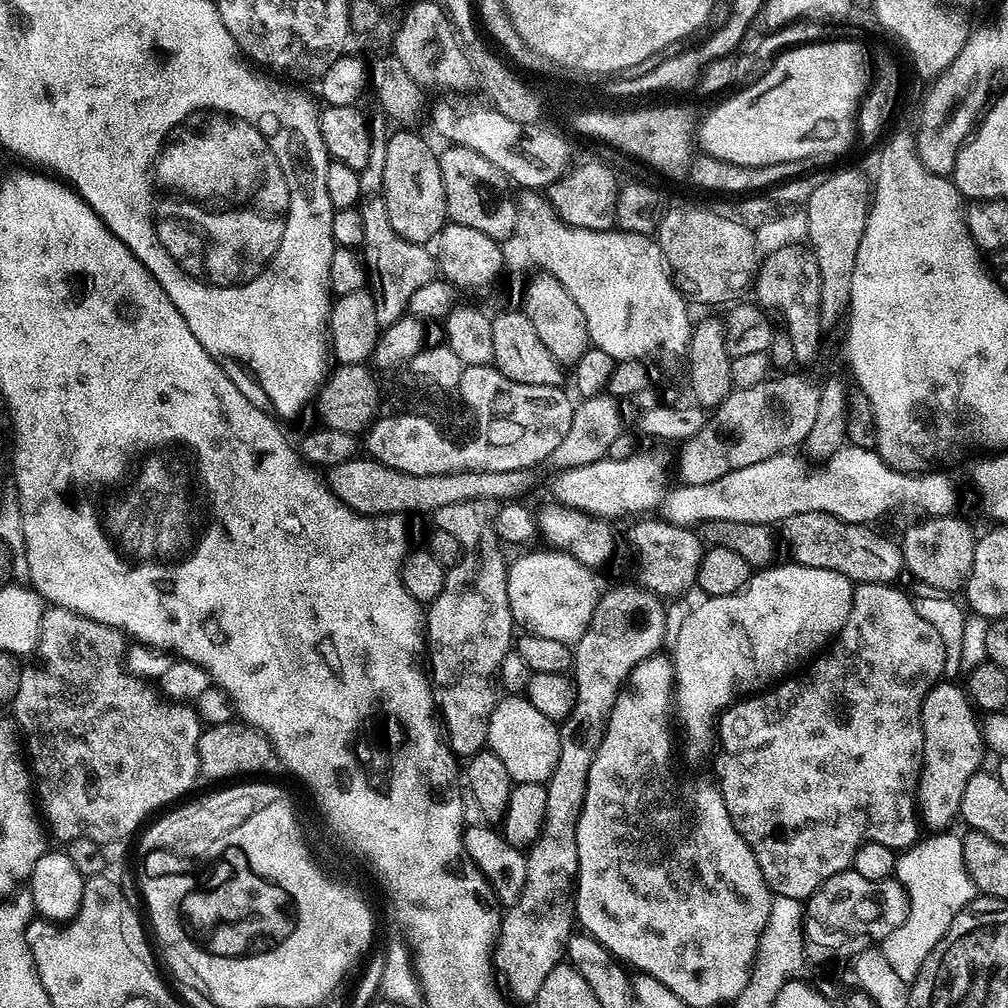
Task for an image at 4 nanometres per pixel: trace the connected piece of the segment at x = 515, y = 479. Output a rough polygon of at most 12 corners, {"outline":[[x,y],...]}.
{"outline":[[371,458],[327,469],[359,516],[434,514],[467,500],[510,502],[531,471],[414,476]]}

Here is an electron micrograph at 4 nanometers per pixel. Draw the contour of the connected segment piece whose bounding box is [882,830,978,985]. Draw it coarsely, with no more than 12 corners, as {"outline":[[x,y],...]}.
{"outline":[[928,835],[897,855],[906,922],[882,942],[909,985],[978,896],[963,839]]}

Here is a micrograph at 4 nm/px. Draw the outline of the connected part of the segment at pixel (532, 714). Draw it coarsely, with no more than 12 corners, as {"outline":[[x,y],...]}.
{"outline":[[524,694],[497,699],[487,747],[516,784],[544,784],[560,730]]}

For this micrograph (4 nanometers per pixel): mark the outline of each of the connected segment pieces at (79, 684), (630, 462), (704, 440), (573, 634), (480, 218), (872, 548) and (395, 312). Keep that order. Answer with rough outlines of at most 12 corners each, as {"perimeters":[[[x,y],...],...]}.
{"perimeters":[[[48,606],[10,716],[51,835],[187,797],[200,713]],[[636,450],[565,468],[559,507],[635,517],[670,493],[668,464]],[[776,374],[729,392],[683,443],[714,482],[799,449],[821,385]],[[557,550],[508,566],[512,619],[575,645],[602,595]],[[474,150],[439,153],[451,223],[504,242],[514,184]],[[794,514],[778,528],[802,566],[892,584],[901,545],[863,524]],[[383,195],[358,207],[374,314],[387,326],[437,279],[425,245],[390,226]]]}

